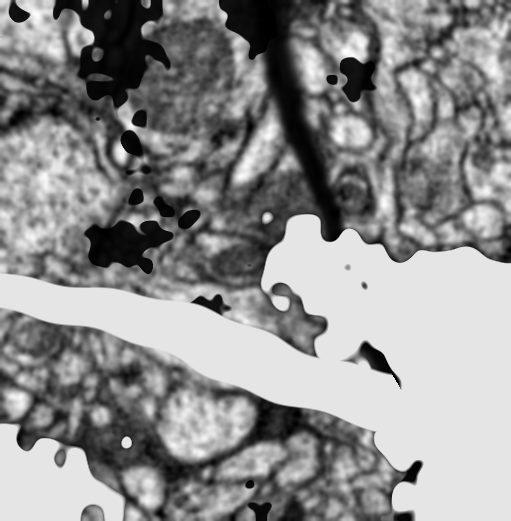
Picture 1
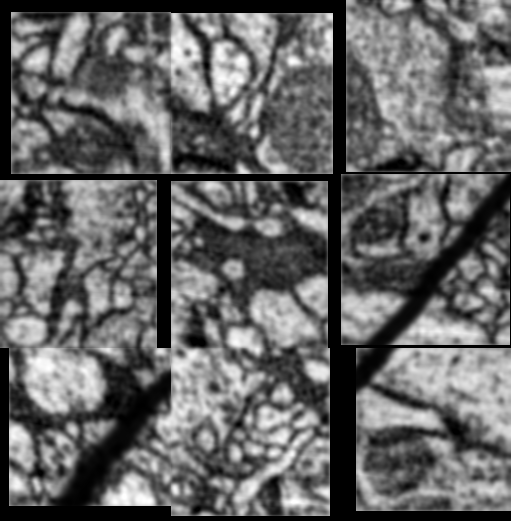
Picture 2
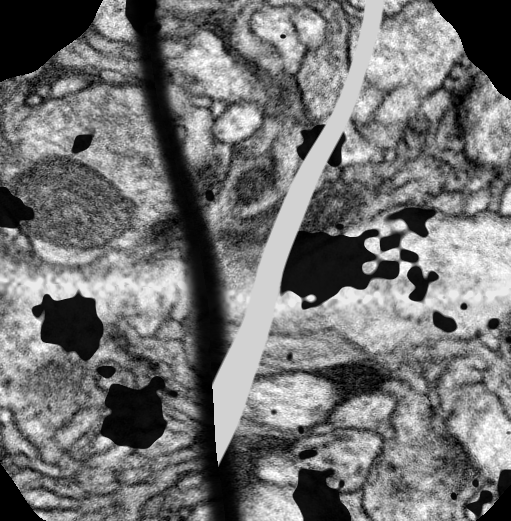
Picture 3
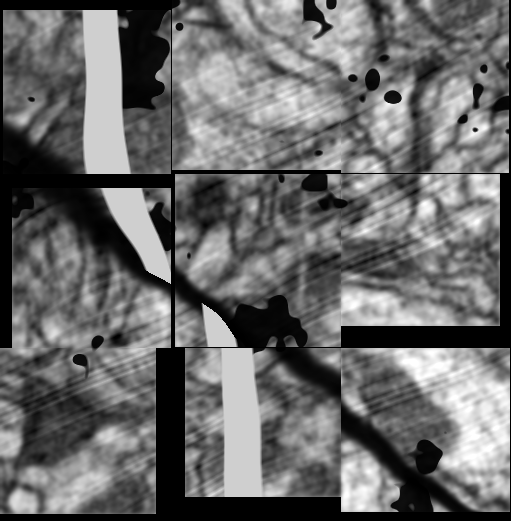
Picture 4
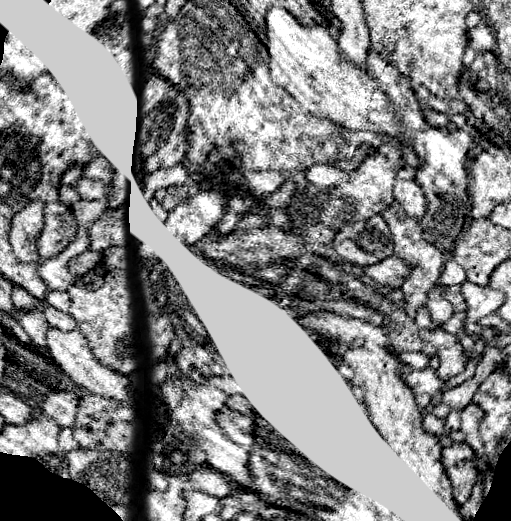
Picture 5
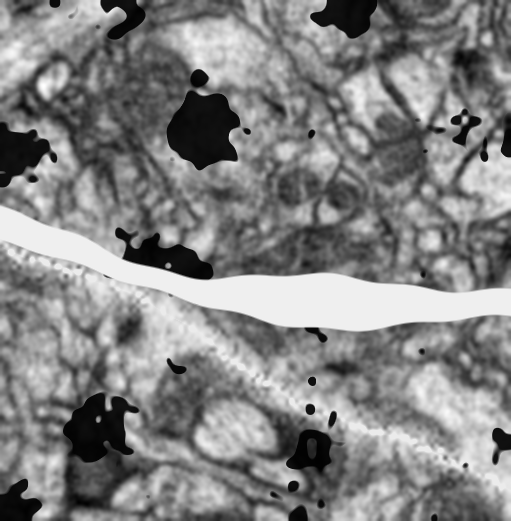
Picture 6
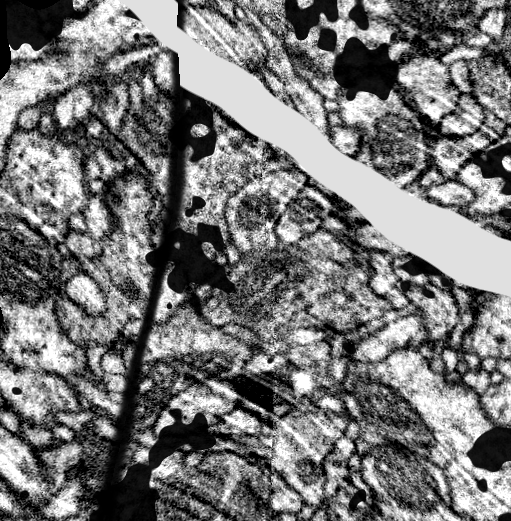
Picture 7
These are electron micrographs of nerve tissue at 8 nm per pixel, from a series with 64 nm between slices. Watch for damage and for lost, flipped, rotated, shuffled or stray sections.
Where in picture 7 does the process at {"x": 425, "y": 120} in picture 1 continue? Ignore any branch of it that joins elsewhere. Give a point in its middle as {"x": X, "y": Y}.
{"x": 423, "y": 76}

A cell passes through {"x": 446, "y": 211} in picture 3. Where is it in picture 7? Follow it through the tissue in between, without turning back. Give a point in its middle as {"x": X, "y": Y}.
{"x": 406, "y": 333}

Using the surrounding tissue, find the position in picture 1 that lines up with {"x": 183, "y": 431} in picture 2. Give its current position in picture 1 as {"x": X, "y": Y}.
{"x": 51, "y": 241}

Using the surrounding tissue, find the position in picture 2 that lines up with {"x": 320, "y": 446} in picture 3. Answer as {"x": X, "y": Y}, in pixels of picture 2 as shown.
{"x": 60, "y": 446}

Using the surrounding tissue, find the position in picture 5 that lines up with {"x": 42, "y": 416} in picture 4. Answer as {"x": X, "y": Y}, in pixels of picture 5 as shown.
{"x": 20, "y": 356}

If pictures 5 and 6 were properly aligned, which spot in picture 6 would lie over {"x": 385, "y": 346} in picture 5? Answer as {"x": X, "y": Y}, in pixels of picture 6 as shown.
{"x": 388, "y": 335}

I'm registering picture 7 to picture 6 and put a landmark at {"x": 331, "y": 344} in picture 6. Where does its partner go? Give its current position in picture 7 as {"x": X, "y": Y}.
{"x": 316, "y": 307}

